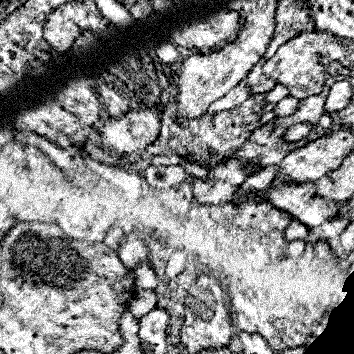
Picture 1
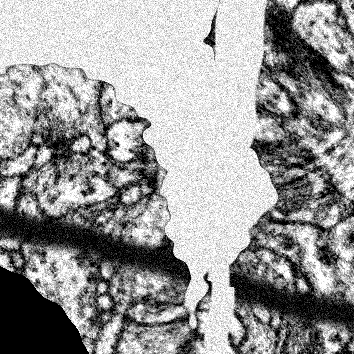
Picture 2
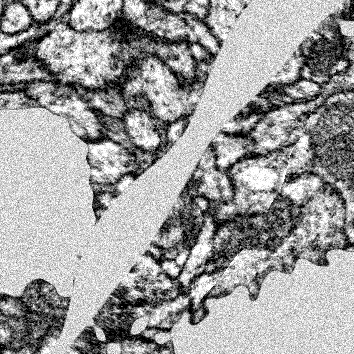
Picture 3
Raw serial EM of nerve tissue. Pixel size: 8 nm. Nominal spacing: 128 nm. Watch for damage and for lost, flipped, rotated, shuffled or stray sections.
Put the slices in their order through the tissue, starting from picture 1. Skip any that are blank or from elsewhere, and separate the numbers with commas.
1, 2, 3

